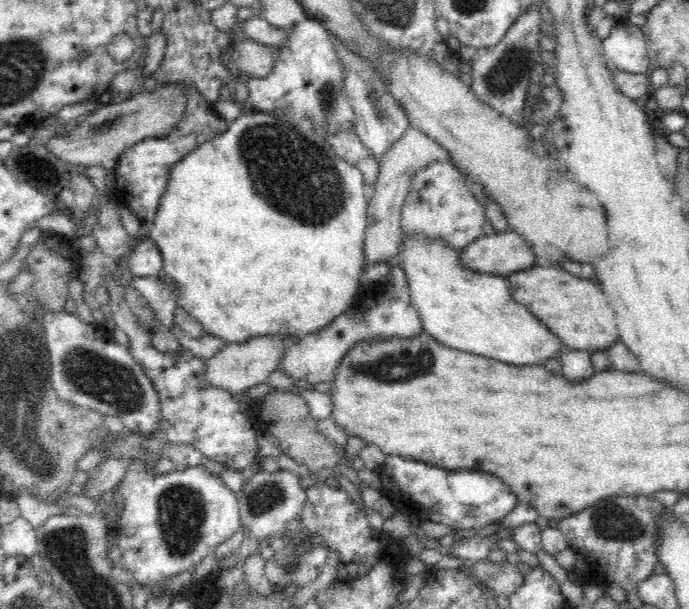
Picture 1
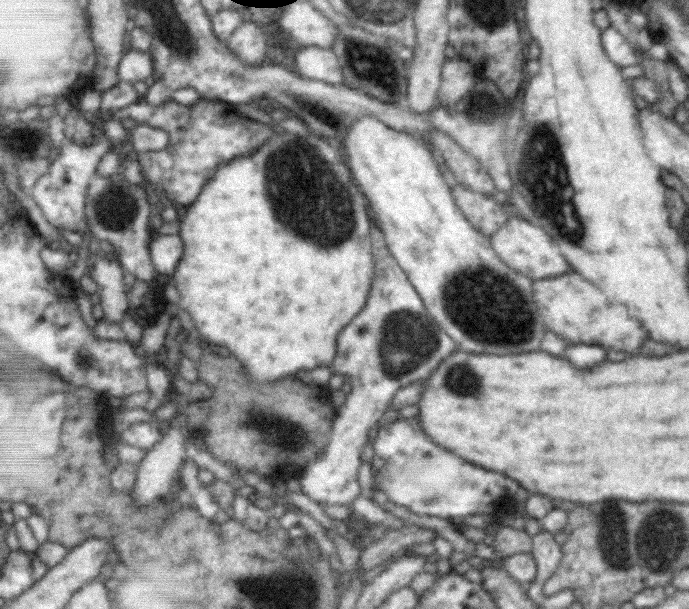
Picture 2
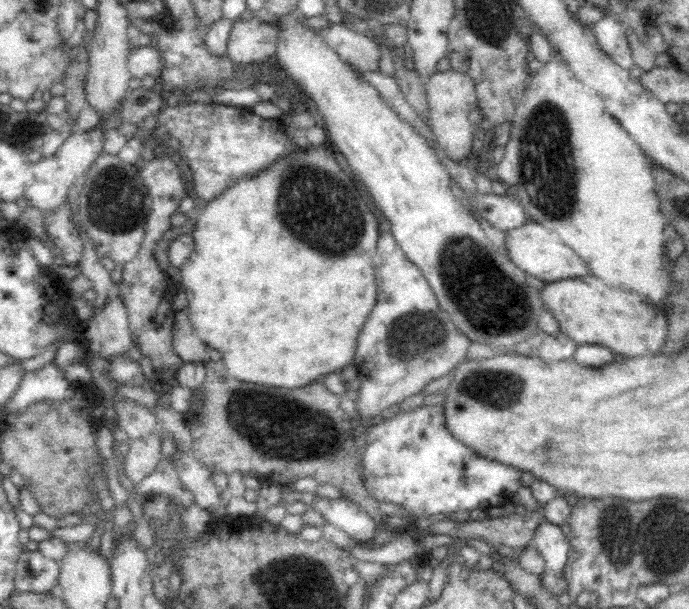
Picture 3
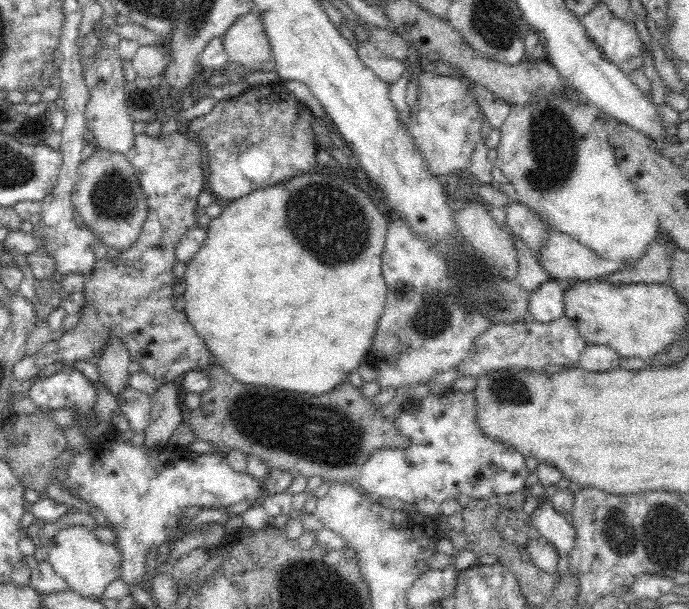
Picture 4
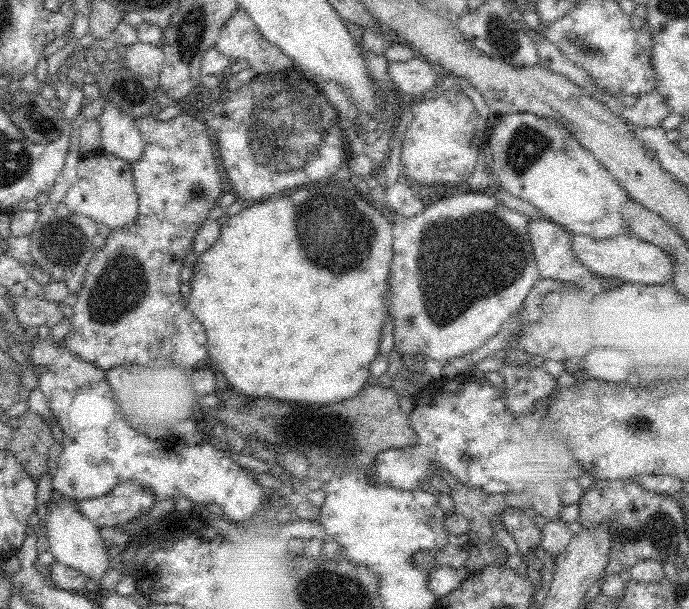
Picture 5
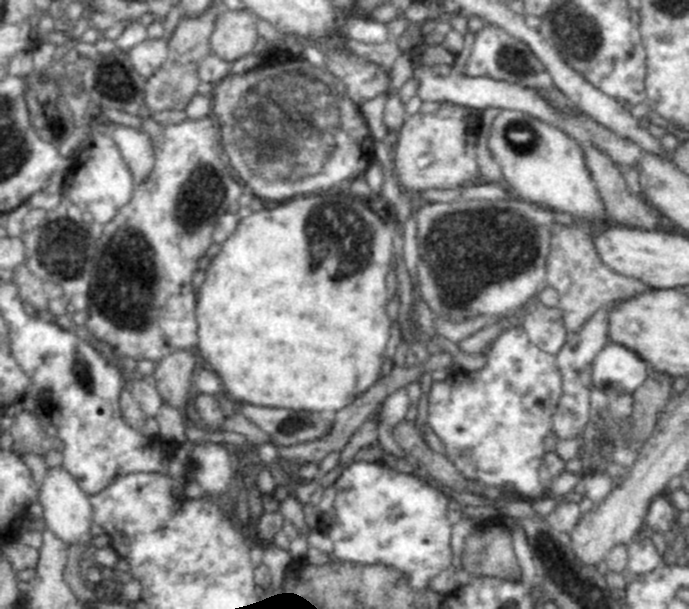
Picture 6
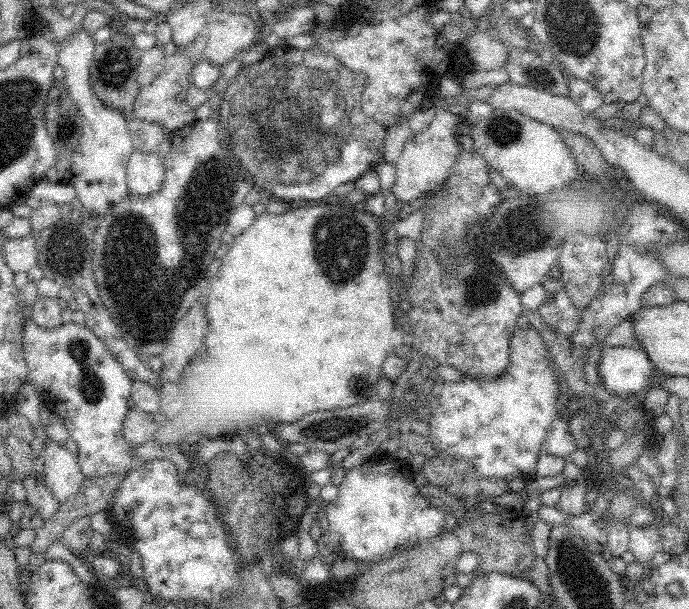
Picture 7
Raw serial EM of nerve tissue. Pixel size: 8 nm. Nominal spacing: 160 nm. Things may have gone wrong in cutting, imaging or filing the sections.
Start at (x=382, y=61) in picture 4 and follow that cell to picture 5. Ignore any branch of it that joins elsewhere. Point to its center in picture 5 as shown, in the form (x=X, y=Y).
(x=414, y=78)

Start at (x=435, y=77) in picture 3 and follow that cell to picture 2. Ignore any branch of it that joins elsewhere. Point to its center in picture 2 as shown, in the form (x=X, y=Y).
(x=458, y=76)

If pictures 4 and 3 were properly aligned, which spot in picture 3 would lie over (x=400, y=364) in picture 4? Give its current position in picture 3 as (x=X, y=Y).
(x=400, y=364)

